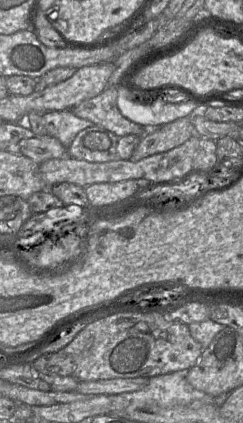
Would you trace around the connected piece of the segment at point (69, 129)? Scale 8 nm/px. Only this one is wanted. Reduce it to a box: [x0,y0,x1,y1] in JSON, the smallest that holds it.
[44,110,95,149]

